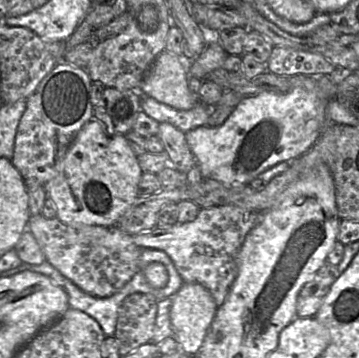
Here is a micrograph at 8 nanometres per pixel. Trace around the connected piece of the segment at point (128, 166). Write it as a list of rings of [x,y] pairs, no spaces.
[[[92,118],[78,131],[68,148],[58,173],[44,186],[56,206],[56,217],[75,225],[115,226],[138,197],[142,175],[138,156],[123,134],[108,135],[104,124]]]

